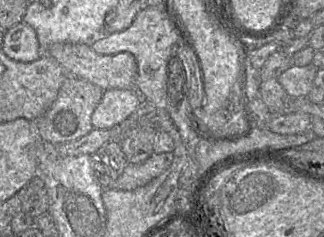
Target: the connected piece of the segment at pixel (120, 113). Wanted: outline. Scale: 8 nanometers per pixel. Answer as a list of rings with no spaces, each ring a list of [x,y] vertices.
[[[106,89],[91,117],[93,128],[109,129],[128,118],[142,97],[136,89]]]

